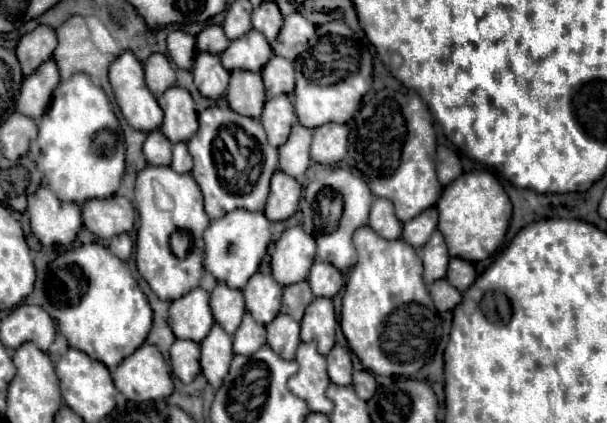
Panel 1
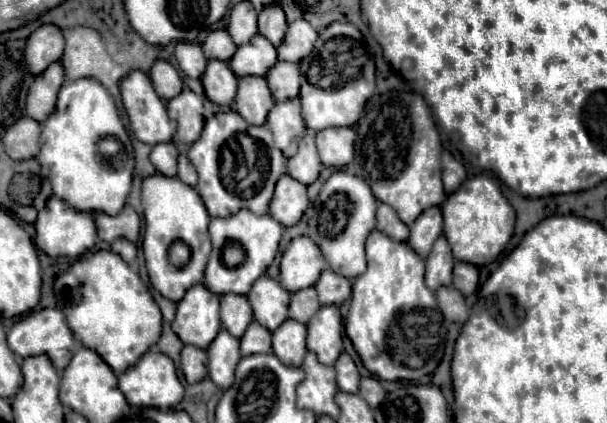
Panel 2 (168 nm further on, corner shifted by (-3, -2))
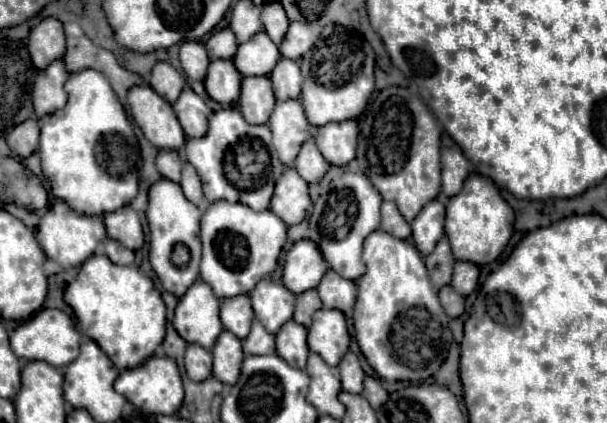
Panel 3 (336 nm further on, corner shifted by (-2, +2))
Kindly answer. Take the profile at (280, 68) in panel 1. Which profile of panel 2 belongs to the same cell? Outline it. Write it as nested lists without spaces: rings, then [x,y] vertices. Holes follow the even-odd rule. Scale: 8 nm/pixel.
[[[277,61],[275,67],[271,67],[271,71],[265,77],[267,77],[267,83],[271,87],[275,101],[295,99],[299,95],[299,81],[301,81],[299,65]]]

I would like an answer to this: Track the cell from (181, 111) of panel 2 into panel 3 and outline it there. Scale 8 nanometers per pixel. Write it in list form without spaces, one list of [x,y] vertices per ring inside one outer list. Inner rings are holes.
[[[186,87],[182,91],[178,101],[174,103],[174,111],[176,111],[176,117],[178,117],[186,137],[202,137],[202,135],[206,135],[210,109],[202,101],[202,97],[198,97],[190,87]]]

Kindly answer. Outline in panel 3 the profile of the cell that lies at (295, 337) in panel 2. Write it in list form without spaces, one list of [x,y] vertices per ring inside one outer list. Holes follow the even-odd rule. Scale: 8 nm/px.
[[[296,321],[284,323],[282,329],[276,335],[276,351],[292,367],[304,369],[306,367],[306,359],[308,359],[306,327],[298,325]]]

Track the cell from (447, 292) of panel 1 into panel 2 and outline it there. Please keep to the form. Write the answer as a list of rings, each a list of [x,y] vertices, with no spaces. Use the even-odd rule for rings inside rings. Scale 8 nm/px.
[[[439,287],[437,291],[437,305],[447,321],[463,323],[469,317],[469,307],[465,303],[465,297],[453,287]]]

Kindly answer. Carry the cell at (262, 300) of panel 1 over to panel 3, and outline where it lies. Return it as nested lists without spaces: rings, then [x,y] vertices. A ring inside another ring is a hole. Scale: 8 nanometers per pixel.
[[[262,279],[248,295],[256,319],[266,327],[266,331],[274,335],[280,331],[282,323],[290,321],[294,315],[296,295],[290,293],[282,283],[276,283],[272,279]]]

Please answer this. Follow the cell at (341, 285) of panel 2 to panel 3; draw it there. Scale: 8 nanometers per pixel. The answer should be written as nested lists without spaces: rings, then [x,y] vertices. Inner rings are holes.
[[[328,271],[318,285],[318,295],[326,309],[338,309],[350,315],[356,301],[356,285],[350,279],[340,277],[336,271]]]

